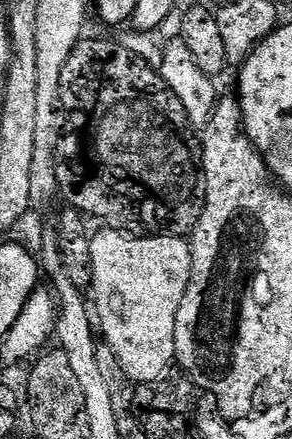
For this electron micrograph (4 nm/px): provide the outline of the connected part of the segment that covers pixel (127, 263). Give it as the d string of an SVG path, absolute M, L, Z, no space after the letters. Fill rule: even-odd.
M99 229L90 236L92 255L92 281L90 294L95 294L93 315L97 320L101 339L107 342L110 354L132 384L152 383L168 374L167 366L175 363L175 326L177 309L191 276L191 244L178 235L152 235L132 237L110 229Z

